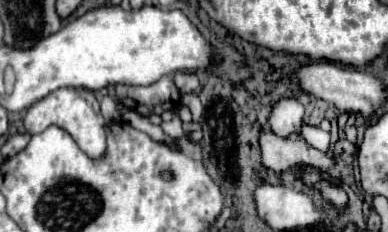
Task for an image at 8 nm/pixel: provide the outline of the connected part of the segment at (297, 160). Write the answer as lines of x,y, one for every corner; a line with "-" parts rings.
268,126
260,130
260,150
262,164
274,172
292,170
296,166
314,166
320,172
328,172
334,164
332,156
308,146
300,134
280,138
278,134
272,134

